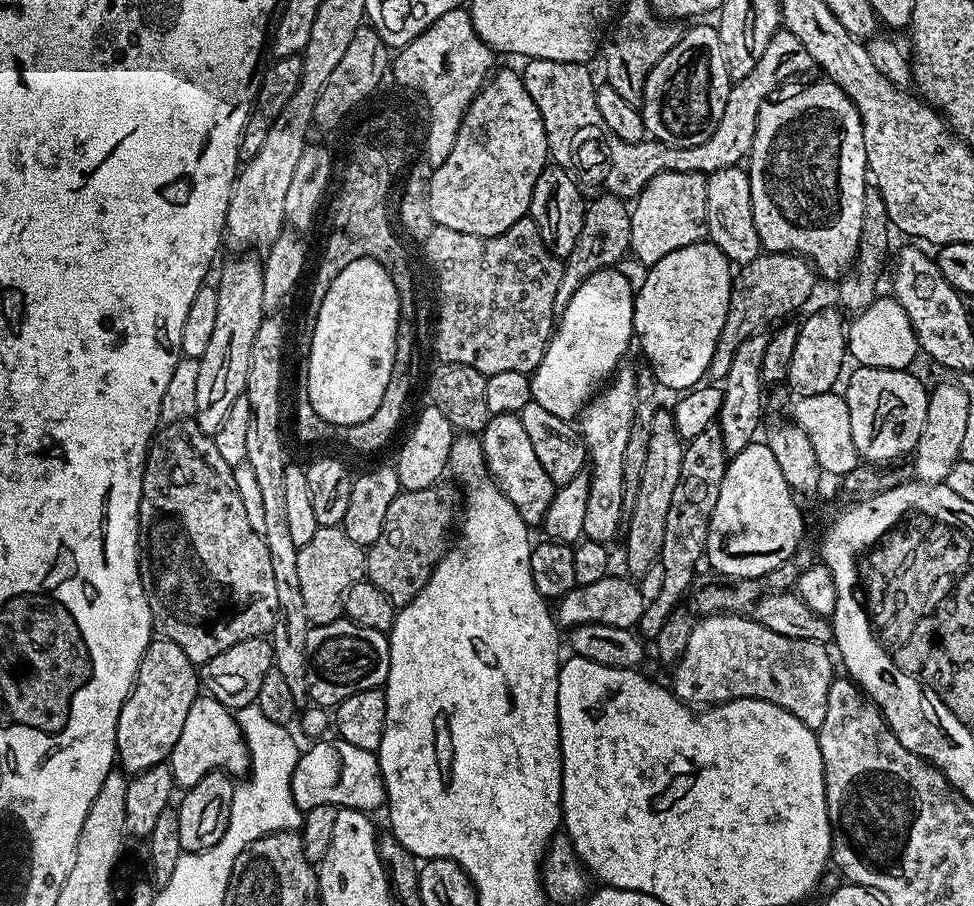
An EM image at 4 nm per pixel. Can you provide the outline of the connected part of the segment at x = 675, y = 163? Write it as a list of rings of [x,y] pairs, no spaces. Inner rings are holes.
[[[787,30],[774,33],[770,42],[766,42],[766,50],[762,50],[762,58],[758,58],[754,70],[750,70],[746,78],[735,81],[729,87],[726,110],[722,110],[722,118],[714,134],[710,134],[706,142],[693,148],[672,148],[669,144],[662,144],[651,138],[644,139],[641,144],[631,144],[622,142],[622,138],[614,138],[606,122],[602,122],[602,114],[598,114],[596,84],[588,73],[588,64],[528,60],[525,65],[522,68],[524,85],[530,98],[534,98],[534,106],[538,106],[538,114],[542,114],[549,157],[559,167],[571,172],[585,189],[600,188],[596,190],[610,196],[635,198],[648,185],[650,178],[654,178],[659,172],[711,174],[723,168],[735,168],[738,160],[752,150],[760,107],[787,76],[810,68],[810,61],[806,46],[802,46],[802,42],[794,38],[794,34]]]

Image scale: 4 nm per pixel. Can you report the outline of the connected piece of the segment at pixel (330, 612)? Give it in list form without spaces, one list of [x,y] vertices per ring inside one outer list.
[[[343,527],[318,529],[314,538],[306,542],[298,550],[298,583],[302,586],[302,603],[306,605],[306,618],[309,625],[329,624],[344,616],[344,599],[346,590],[354,586],[354,582],[365,579],[366,576],[366,552],[358,546],[358,542],[350,542],[346,538]]]

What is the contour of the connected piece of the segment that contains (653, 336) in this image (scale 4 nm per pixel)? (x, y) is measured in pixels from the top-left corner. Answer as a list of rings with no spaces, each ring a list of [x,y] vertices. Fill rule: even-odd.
[[[703,239],[666,254],[645,272],[648,273],[635,289],[632,302],[634,340],[640,343],[657,385],[683,394],[708,376],[714,346],[718,346],[730,310],[734,268],[718,246]]]

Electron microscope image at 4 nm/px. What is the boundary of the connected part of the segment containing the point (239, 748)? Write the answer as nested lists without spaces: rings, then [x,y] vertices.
[[[199,695],[190,706],[185,725],[182,726],[182,735],[175,743],[168,765],[173,781],[184,790],[192,788],[207,773],[217,770],[232,776],[245,775],[251,767],[251,756],[235,715],[212,696]]]

